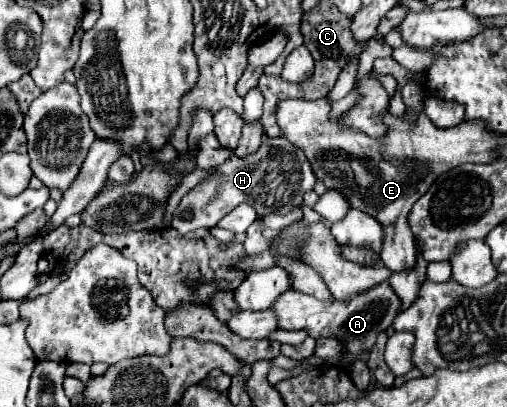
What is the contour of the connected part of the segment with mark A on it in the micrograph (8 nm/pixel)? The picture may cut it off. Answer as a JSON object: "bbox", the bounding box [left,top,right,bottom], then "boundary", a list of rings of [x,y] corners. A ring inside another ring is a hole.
{"bbox":[270,282,400,354],"boundary":[[[382,282],[374,288],[370,288],[368,292],[352,296],[352,300],[348,304],[342,304],[340,300],[336,300],[332,304],[322,302],[314,296],[302,294],[292,288],[274,300],[270,310],[276,314],[280,330],[306,330],[312,338],[334,336],[346,346],[346,352],[356,354],[360,350],[366,350],[366,352],[372,350],[378,332],[392,326],[392,322],[398,314],[398,306],[400,306],[398,296],[392,292],[388,282]]]}

